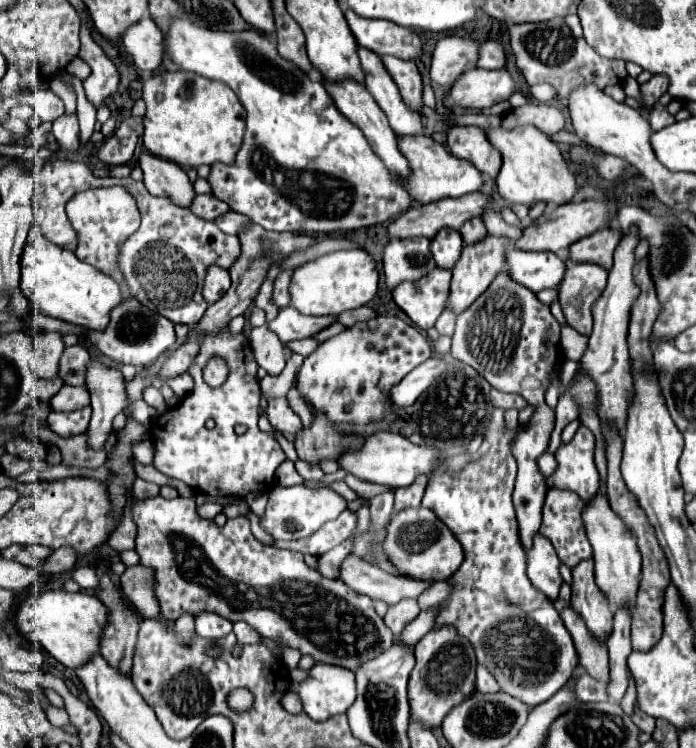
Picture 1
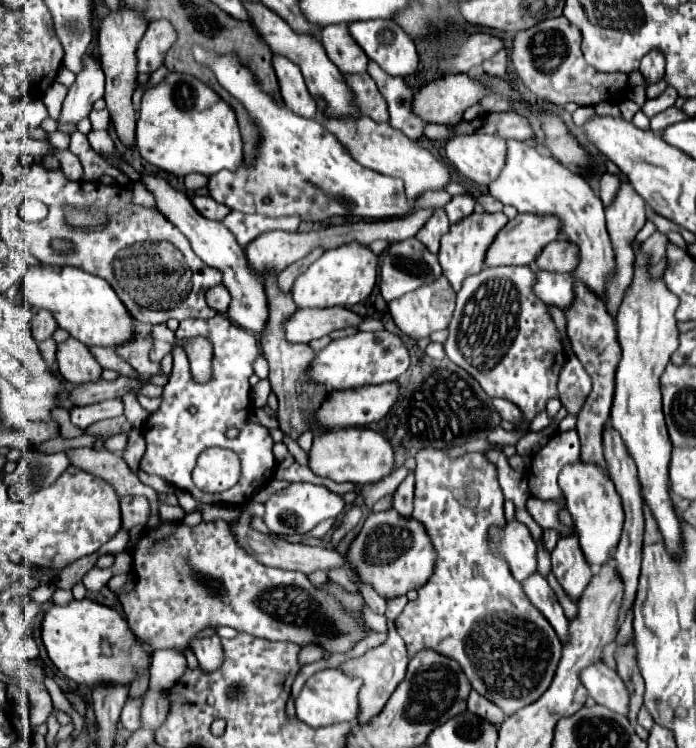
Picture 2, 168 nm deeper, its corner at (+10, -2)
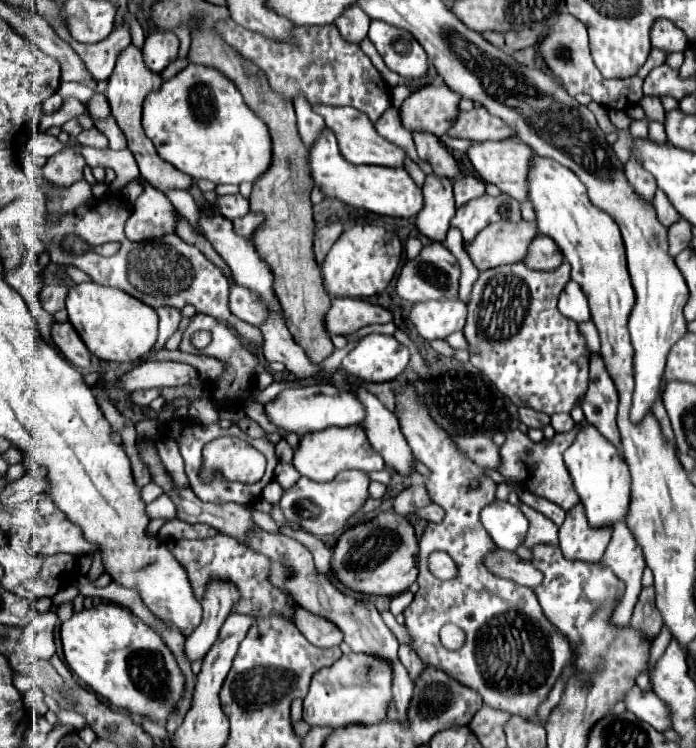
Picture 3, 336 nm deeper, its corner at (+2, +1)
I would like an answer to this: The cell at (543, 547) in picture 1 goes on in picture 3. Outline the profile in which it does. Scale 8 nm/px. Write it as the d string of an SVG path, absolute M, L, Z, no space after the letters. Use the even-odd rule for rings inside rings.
M500 499L480 511L480 523L492 541L508 551L514 551L518 545L522 545L528 531L528 519L520 507Z

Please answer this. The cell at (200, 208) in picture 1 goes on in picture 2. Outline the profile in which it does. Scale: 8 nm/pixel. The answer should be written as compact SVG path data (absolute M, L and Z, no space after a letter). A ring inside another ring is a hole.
M192 196L192 204L208 220L222 220L230 212L228 206L214 202L214 198L210 196Z

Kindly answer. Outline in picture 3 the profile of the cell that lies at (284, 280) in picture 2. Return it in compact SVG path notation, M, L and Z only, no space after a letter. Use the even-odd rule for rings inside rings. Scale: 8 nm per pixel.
M328 223L320 229L316 229L316 237L314 237L314 255L316 261L322 263L326 253L330 251L330 247L336 243L336 239L340 237L340 233L344 231L342 223Z

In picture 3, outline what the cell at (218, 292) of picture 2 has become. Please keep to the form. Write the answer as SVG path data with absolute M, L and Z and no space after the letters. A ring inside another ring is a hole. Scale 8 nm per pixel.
M238 285L232 287L232 291L230 291L230 311L238 319L242 319L254 327L260 327L268 319L266 315L270 313L268 305L262 303L262 299L256 291L252 291L248 287L238 287Z

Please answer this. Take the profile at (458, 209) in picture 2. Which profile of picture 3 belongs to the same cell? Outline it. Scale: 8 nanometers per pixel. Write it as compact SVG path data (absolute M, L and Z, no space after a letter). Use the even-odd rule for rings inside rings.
M472 175L460 177L454 181L454 197L456 197L456 205L464 205L470 199L476 199L478 195L484 193L484 181Z

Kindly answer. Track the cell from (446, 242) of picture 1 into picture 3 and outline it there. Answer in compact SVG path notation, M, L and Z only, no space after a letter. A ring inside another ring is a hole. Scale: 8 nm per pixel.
M426 175L424 181L424 209L416 215L416 227L422 235L444 241L446 231L450 227L450 219L454 217L454 195L452 195L452 181L438 177L438 175Z

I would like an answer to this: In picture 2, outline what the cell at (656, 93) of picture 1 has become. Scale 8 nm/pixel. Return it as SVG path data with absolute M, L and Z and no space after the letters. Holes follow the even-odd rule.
M656 50L646 54L646 58L642 58L640 72L646 78L646 84L660 82L664 78L664 58L662 58L662 54L658 54Z

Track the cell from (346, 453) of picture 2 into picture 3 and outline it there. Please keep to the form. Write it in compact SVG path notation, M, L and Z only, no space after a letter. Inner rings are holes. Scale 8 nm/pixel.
M358 425L350 427L326 427L322 431L314 431L300 439L298 449L294 451L292 465L296 471L312 481L330 481L338 471L344 469L360 469L360 471L382 471L384 459L370 447L366 433Z

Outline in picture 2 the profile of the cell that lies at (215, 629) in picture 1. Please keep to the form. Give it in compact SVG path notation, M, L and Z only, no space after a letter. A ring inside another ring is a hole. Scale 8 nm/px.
M218 636L196 638L192 642L192 652L196 654L196 658L204 670L216 670L222 664L222 648L220 648Z

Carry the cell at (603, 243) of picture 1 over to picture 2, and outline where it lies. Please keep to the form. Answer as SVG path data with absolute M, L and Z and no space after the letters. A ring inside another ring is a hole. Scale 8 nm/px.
M568 240L550 242L546 250L542 250L536 266L540 270L554 270L554 272L568 272L572 274L580 262L580 248Z

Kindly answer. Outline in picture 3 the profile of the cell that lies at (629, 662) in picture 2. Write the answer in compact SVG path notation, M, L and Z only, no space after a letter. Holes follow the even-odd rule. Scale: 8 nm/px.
M644 587L640 593L640 599L634 607L634 615L632 615L632 625L636 629L648 631L650 637L656 637L658 629L662 629L662 615L658 613L658 607L654 603L656 599L656 591L654 587Z

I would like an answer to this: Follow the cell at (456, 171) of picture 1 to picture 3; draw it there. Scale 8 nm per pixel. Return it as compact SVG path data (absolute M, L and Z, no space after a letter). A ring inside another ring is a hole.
M314 105L312 107L318 115L324 117L326 127L336 135L340 153L350 163L364 163L364 165L384 165L384 167L402 167L406 153L396 147L394 143L380 137L374 129L374 123L368 119L368 115L356 111L354 107L330 107L330 105Z

